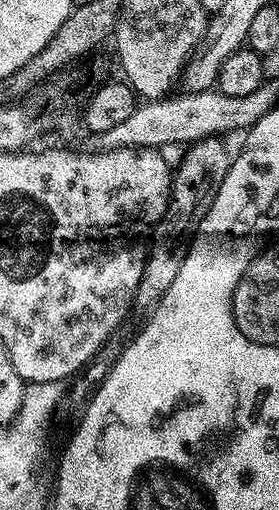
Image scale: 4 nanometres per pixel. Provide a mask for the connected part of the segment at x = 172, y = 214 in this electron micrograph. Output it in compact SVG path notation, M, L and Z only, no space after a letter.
M209 137L197 139L185 150L179 163L175 164L172 173L172 192L168 198L166 213L160 218L154 228L156 234L156 248L152 256L148 255L143 260L141 281L138 283L135 306L140 306L144 313L151 312L157 307L170 285L174 285L174 277L178 277L180 259L176 255L176 246L180 242L191 240L196 230L202 225L206 213L210 213L210 205L214 205L214 197L222 185L222 181L228 172L233 156L228 155L228 147L223 143L223 138Z

